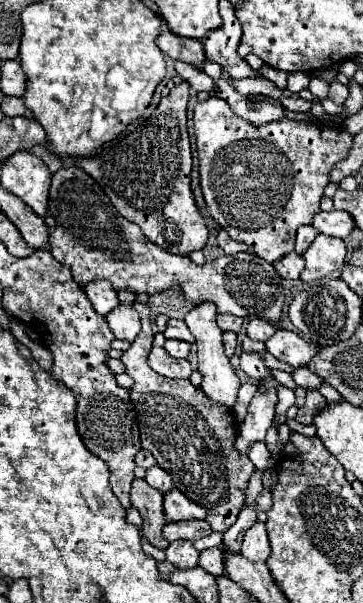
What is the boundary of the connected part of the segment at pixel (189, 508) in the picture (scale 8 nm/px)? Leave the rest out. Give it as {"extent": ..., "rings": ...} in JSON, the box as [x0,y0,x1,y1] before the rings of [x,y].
{"extent":[165,489,207,521],"rings":[[[171,489],[165,495],[165,517],[167,521],[185,521],[185,519],[205,519],[207,511],[197,503],[189,501],[179,489]]]}

